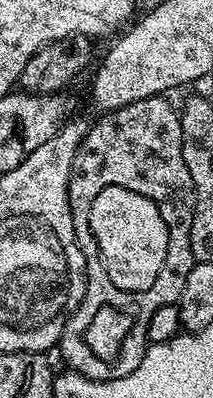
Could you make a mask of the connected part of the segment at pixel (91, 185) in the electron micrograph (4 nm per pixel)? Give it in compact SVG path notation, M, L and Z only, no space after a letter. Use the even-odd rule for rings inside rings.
M163 96L146 98L128 106L122 106L120 110L104 113L100 117L103 119L96 126L92 125L88 129L83 143L79 145L79 153L75 156L71 179L67 185L67 195L75 225L75 239L83 247L88 259L99 258L99 250L95 245L93 232L90 231L90 206L102 189L121 185L123 178L127 180L127 189L143 193L156 202L156 207L160 210L160 216L163 217L167 229L168 242L175 242L175 254L179 254L179 258L170 258L168 254L165 256L163 267L152 287L149 287L147 291L131 294L133 310L147 312L149 316L141 316L137 328L125 342L121 360L125 360L127 350L133 352L131 362L127 362L129 372L133 372L141 364L143 353L148 348L147 329L153 312L157 312L157 308L178 303L181 292L185 288L185 276L189 276L189 272L196 264L193 248L187 250L187 245L191 243L187 222L193 222L195 211L193 176L189 176L189 168L185 168L185 156L181 156L183 145L179 111L174 105L171 107L167 100ZM117 168L125 168L127 172L123 172L123 176L117 176L117 174L113 176L111 172ZM179 242L183 242L183 246L179 246ZM183 254L187 254L187 258L183 258Z

